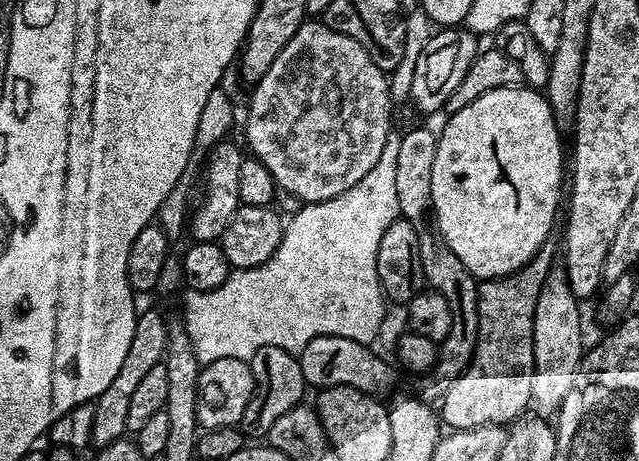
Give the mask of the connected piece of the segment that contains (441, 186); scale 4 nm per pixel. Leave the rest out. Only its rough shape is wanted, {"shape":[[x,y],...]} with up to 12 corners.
{"shape":[[531,87],[447,118],[432,212],[477,279],[553,236],[566,145]]}

